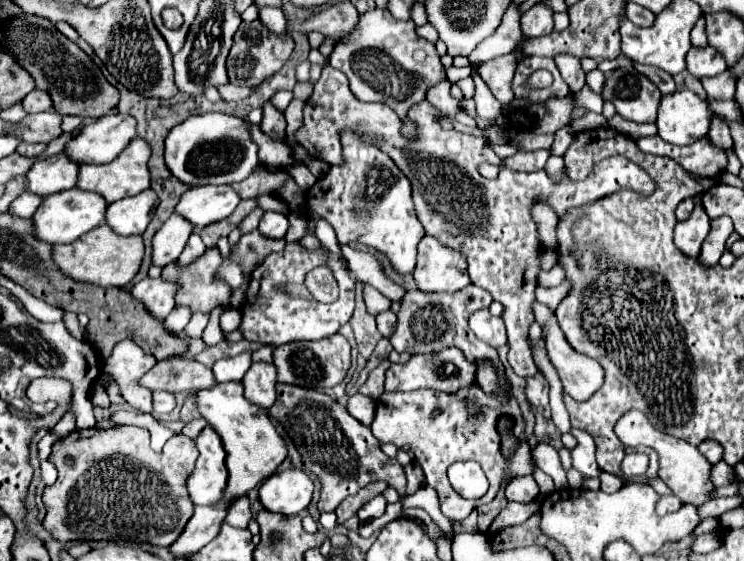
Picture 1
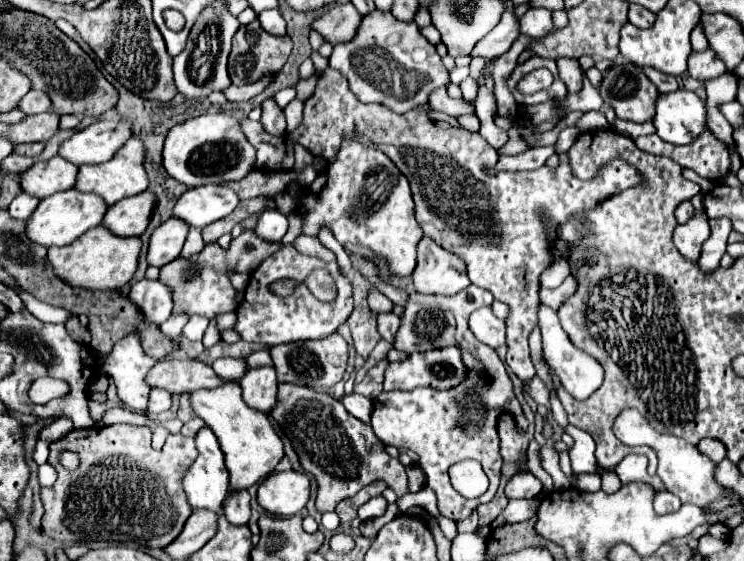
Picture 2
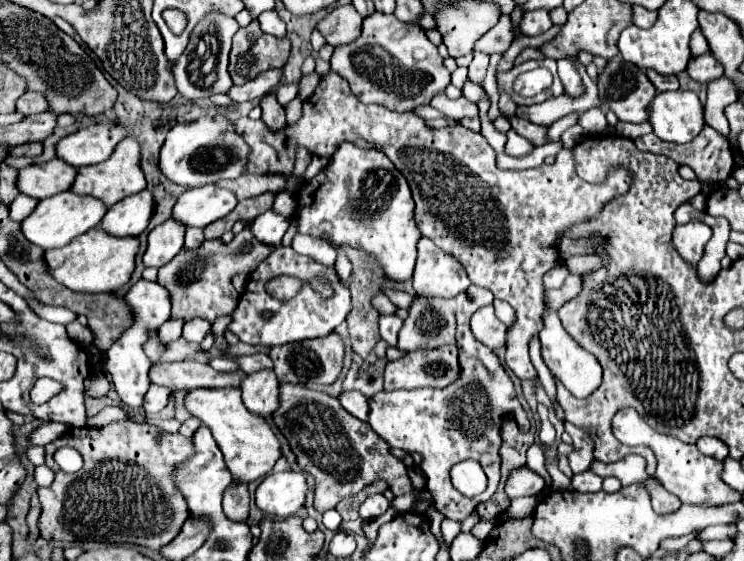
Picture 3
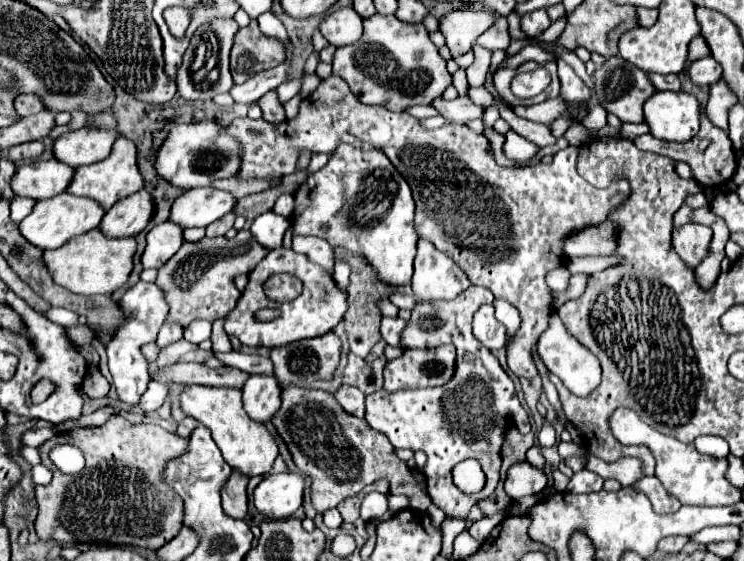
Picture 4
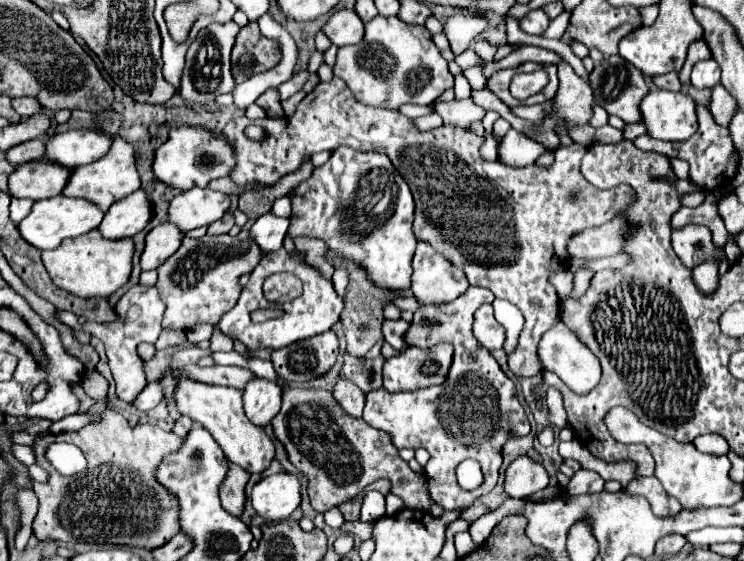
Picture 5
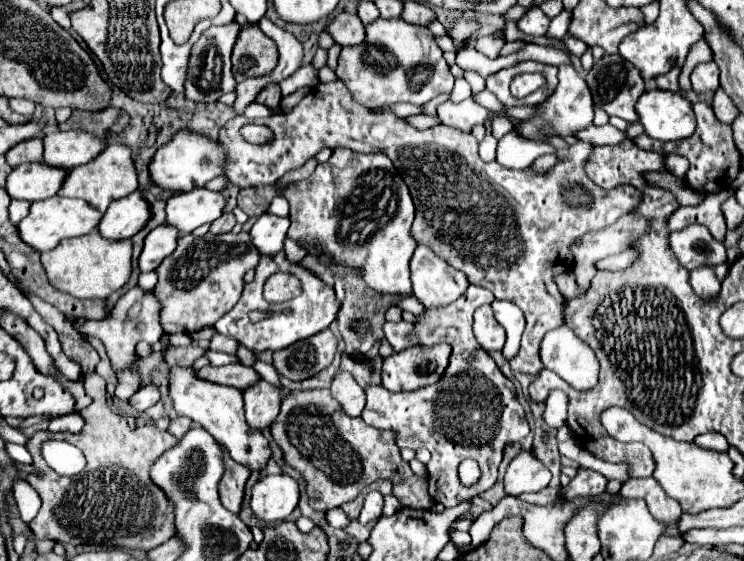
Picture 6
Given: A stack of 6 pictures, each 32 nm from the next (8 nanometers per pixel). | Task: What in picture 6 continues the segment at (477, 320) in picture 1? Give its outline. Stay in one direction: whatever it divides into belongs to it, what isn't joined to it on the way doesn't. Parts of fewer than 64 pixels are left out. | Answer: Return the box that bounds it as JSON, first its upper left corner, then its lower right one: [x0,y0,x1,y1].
[474,306,506,352]

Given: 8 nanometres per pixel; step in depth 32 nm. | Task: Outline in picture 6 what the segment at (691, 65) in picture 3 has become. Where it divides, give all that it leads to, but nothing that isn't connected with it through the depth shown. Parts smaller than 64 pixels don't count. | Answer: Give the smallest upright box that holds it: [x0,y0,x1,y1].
[692,62,720,92]

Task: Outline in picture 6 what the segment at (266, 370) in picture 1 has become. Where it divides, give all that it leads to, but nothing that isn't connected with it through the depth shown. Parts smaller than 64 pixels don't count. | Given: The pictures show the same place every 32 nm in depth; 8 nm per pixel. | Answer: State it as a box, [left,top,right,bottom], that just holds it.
[244,380,282,432]

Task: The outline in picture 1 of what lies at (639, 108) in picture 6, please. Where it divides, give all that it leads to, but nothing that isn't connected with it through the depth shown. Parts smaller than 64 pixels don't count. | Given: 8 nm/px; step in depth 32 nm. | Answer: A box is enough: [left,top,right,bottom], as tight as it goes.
[658,90,710,146]

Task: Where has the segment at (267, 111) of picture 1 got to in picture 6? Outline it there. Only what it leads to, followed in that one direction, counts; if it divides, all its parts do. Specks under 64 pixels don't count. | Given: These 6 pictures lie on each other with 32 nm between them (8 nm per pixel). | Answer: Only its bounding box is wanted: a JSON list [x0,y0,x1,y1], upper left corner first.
[256,84,282,112]

